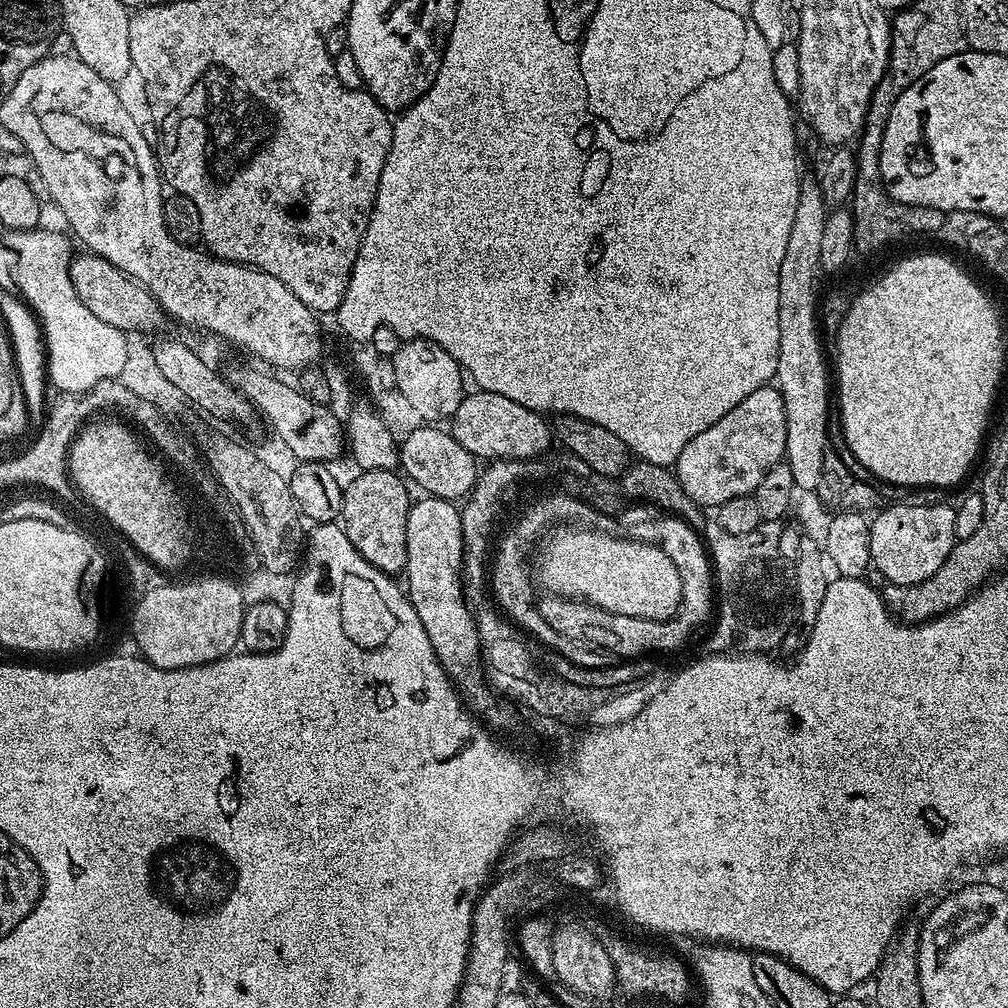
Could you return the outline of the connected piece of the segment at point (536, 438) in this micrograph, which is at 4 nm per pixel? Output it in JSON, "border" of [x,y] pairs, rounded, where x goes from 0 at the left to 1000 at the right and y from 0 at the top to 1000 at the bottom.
{"border":[[[468,387],[461,392],[453,409],[446,416],[446,428],[450,436],[453,437],[465,453],[480,452],[481,457],[485,456],[530,456],[539,453],[540,447],[550,440],[550,429],[537,410],[526,407],[514,399],[506,399],[506,395],[498,395],[498,391],[489,389],[478,389]]]}

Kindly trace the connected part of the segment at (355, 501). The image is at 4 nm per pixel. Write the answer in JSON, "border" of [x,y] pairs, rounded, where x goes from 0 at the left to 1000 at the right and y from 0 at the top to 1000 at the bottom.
{"border":[[[358,467],[341,484],[339,523],[343,534],[375,565],[386,569],[401,567],[403,562],[403,514],[407,503],[405,484],[400,471],[392,467]]]}

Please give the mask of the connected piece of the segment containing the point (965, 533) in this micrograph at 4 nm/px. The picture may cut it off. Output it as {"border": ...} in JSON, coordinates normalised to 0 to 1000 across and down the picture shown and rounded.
{"border":[[[964,486],[961,492],[956,492],[949,502],[948,508],[940,500],[885,500],[874,503],[863,516],[863,550],[865,551],[864,563],[870,563],[885,579],[894,579],[894,584],[900,585],[906,579],[919,577],[935,558],[942,550],[942,546],[948,541],[949,536],[962,534],[966,526],[974,518],[974,494],[971,487]]]}

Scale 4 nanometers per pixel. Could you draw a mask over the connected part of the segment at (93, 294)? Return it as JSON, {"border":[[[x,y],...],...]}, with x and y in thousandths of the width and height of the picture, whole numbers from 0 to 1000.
{"border":[[[86,248],[72,253],[69,260],[69,280],[73,284],[73,292],[97,315],[105,319],[105,323],[113,323],[121,330],[132,331],[131,329],[151,329],[159,325],[165,318],[165,311],[158,300],[135,278],[131,278],[124,270],[117,268],[105,256],[95,254]]]}

